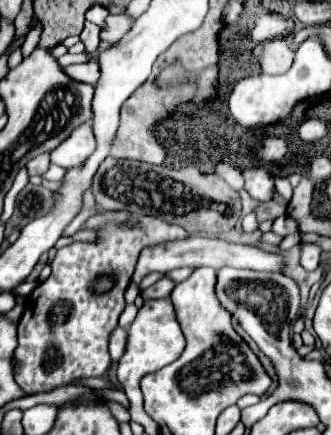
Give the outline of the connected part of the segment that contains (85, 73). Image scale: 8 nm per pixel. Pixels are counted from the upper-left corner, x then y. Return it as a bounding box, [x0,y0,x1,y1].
[63,62,99,84]

